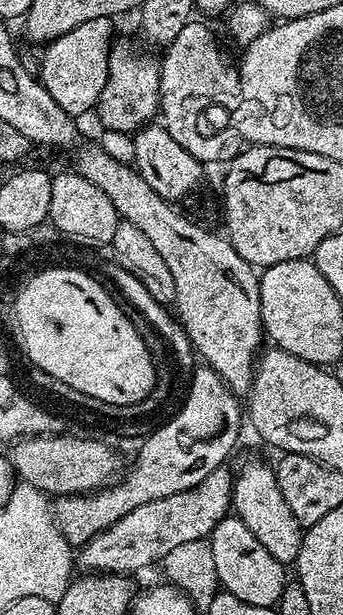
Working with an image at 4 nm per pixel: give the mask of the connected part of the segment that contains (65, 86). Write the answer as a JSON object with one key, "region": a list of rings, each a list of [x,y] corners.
{"region":[[[111,16],[93,18],[93,22],[81,22],[81,26],[73,26],[69,34],[61,34],[42,49],[43,69],[37,72],[38,79],[43,88],[53,94],[53,102],[57,102],[61,110],[73,117],[82,117],[82,112],[90,108],[92,111],[99,103],[101,90],[105,90],[113,47],[111,35],[115,32],[111,22]]]}

